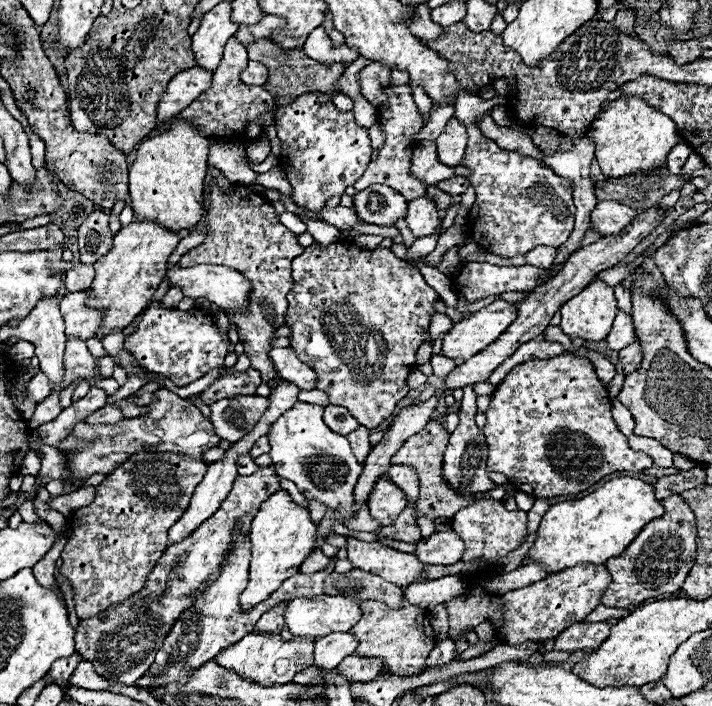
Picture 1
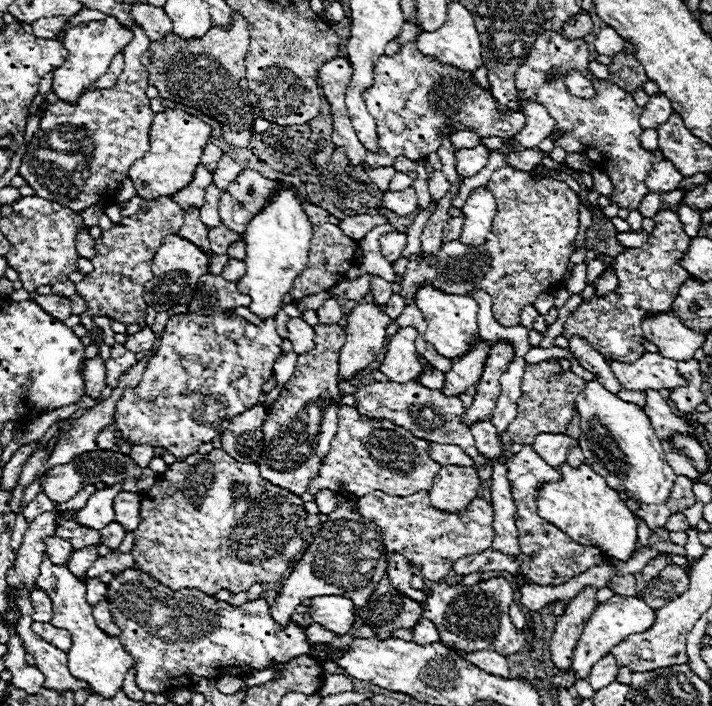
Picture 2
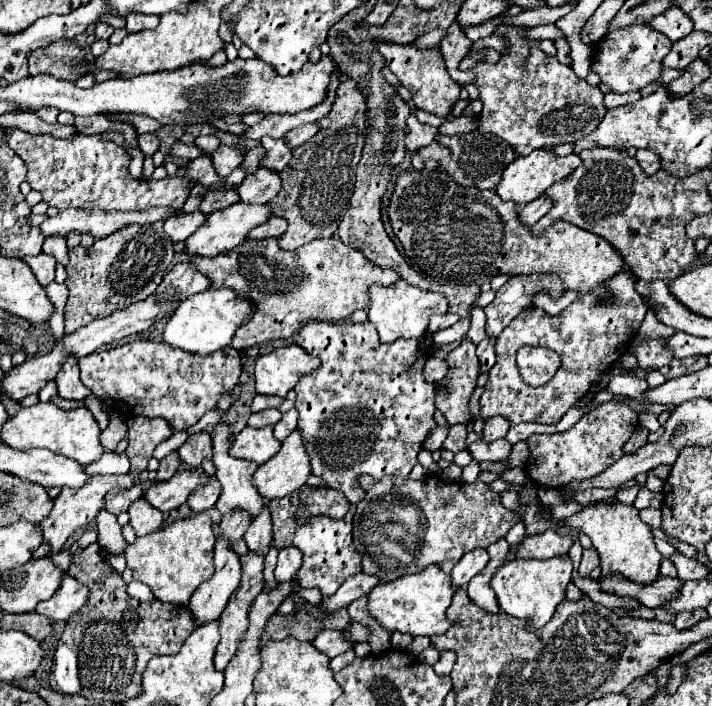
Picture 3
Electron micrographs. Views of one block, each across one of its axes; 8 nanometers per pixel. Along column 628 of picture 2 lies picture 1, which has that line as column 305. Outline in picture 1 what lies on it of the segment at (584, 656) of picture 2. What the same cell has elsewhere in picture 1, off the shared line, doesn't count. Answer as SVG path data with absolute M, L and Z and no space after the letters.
M320 594L292 600L284 618L294 636L320 638L330 632L348 632L362 618L362 608L358 600Z

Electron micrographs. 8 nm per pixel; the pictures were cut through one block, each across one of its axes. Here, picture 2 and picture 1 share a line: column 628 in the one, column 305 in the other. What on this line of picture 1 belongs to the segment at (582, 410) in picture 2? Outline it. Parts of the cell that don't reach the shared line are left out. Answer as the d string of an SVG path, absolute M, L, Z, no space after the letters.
M296 402L284 416L280 416L270 432L270 456L274 462L274 470L278 476L292 480L298 490L308 498L326 504L330 510L340 512L340 522L348 530L360 532L378 532L382 524L374 520L368 512L368 504L362 504L358 510L354 508L354 488L358 478L362 476L362 464L356 460L348 440L322 422L322 406Z

